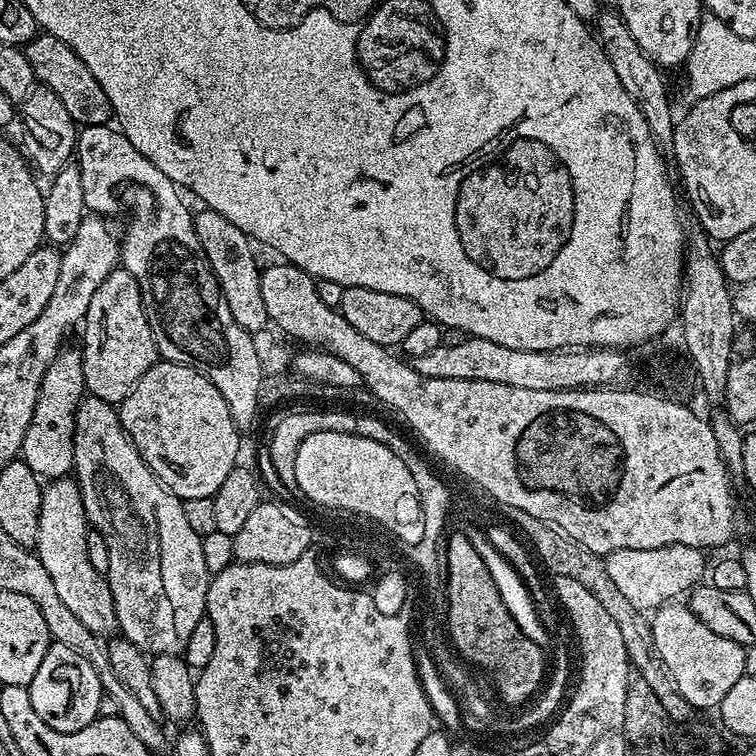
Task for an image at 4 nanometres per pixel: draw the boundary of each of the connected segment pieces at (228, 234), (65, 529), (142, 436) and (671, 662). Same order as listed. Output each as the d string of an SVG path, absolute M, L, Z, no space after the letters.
M212 208L197 211L194 216L194 230L202 242L204 256L212 266L216 281L220 283L222 294L226 298L226 306L230 306L230 314L234 314L234 322L248 332L259 334L270 321L266 314L265 301L262 299L261 265L256 265L256 256L252 253L253 241L230 218L222 218Z
M72 478L51 481L42 491L38 538L34 551L42 566L46 566L64 605L88 629L94 630L96 636L108 638L117 631L114 598L108 589L105 573L90 566L90 558L86 554L89 531L88 515L84 509L79 484Z
M161 359L150 366L134 390L130 390L128 397L119 404L118 411L124 432L132 439L146 466L150 466L164 487L170 489L179 500L212 498L218 486L222 486L226 474L237 467L236 455L240 452L241 433L230 414L230 406L226 398L222 398L218 386L214 386L214 382L210 382L203 372L191 364L175 364Z
M684 602L663 604L661 608L655 609L650 623L656 652L661 662L668 667L676 689L686 698L686 702L696 710L719 709L722 698L726 698L734 682L745 675L745 645L730 642L730 638L722 638L722 634L714 634L714 630L699 620Z

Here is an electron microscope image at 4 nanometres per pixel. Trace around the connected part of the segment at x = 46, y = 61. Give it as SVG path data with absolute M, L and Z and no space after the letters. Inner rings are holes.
M38 34L23 45L23 49L37 81L43 87L54 90L54 94L58 94L62 106L66 106L70 118L76 121L77 125L108 124L113 119L110 98L106 98L106 90L98 86L98 78L94 78L94 74L86 70L86 62L82 62L82 58L78 58L78 54L74 54L74 50L70 50L70 46L62 42L62 38Z

